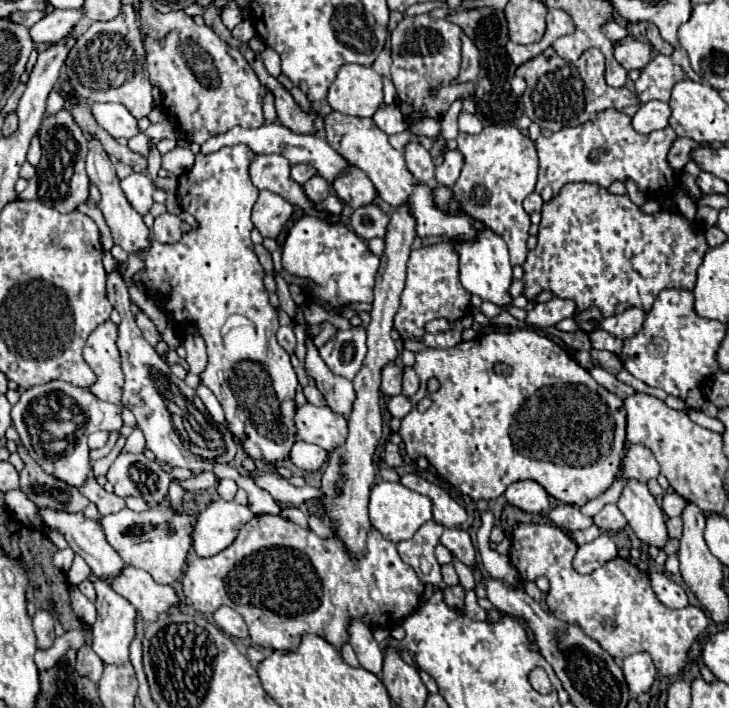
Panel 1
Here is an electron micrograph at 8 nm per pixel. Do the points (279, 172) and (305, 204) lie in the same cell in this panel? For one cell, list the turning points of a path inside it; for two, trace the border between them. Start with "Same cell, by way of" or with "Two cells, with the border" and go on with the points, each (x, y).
Same cell, by way of (286, 191)

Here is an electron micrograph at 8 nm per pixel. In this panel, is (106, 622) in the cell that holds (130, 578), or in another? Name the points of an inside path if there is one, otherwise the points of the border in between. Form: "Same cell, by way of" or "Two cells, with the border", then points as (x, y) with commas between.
Two cells, with the border (112, 585), (115, 592), (129, 600), (138, 610), (139, 614)

